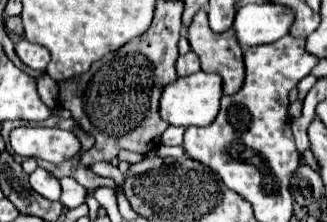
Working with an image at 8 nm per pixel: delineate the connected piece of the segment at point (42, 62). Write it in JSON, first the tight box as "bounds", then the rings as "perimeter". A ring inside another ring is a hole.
{"bounds":[16,40,50,70],"perimeter":[[[26,40],[16,44],[16,54],[26,66],[30,66],[34,70],[44,70],[50,62],[48,50],[44,50],[40,44],[32,44],[32,42],[26,42]]]}

